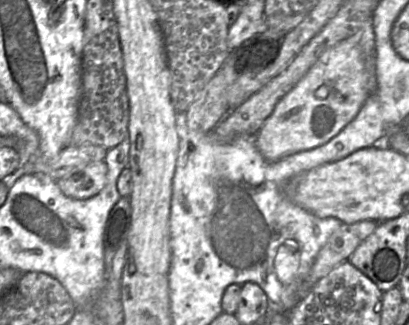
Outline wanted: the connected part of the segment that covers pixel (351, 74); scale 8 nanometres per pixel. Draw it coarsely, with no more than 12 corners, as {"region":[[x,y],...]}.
{"region":[[359,32],[326,50],[255,135],[268,161],[326,144],[376,91]]}

